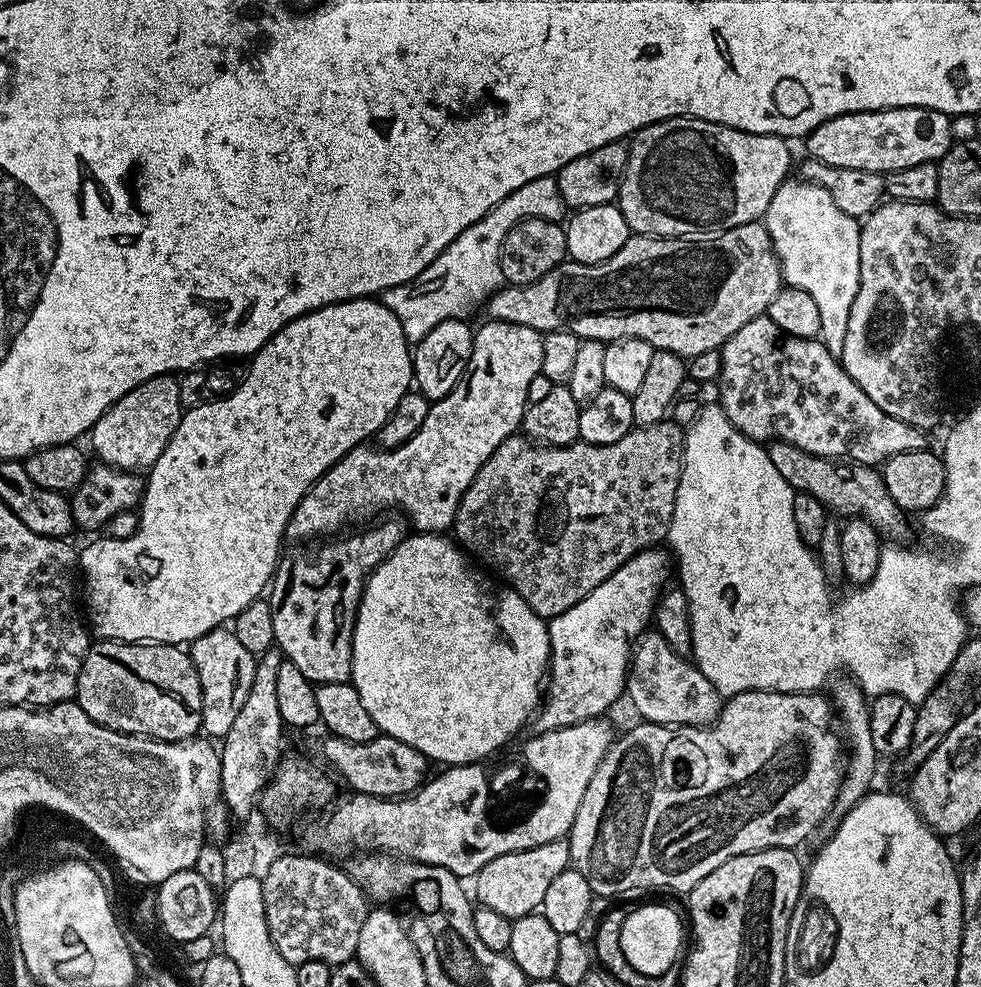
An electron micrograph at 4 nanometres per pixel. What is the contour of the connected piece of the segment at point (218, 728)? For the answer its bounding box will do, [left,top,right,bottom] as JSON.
[190,626,257,738]

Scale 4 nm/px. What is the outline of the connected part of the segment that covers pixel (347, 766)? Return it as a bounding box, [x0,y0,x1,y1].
[320,734,429,798]

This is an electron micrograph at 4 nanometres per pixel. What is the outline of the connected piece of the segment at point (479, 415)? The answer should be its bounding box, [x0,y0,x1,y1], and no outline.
[284,319,544,542]

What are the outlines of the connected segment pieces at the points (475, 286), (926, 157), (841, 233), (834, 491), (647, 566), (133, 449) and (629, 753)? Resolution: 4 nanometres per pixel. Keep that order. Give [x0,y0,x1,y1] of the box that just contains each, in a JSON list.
[[382,176,566,346],[806,108,952,174],[762,178,861,358],[767,440,908,542],[534,547,670,732],[90,375,181,473],[566,692,842,898]]

